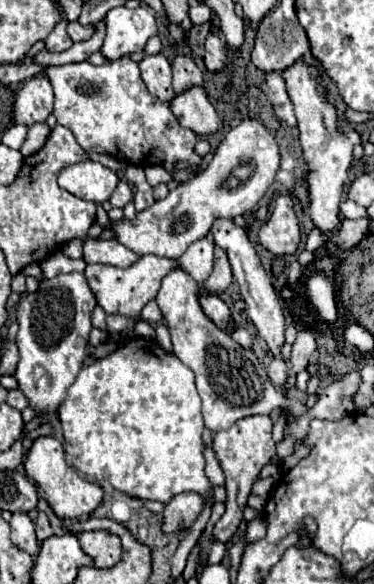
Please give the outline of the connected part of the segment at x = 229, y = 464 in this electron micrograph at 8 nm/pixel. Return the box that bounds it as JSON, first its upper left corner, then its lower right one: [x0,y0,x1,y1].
[210,415,276,543]

